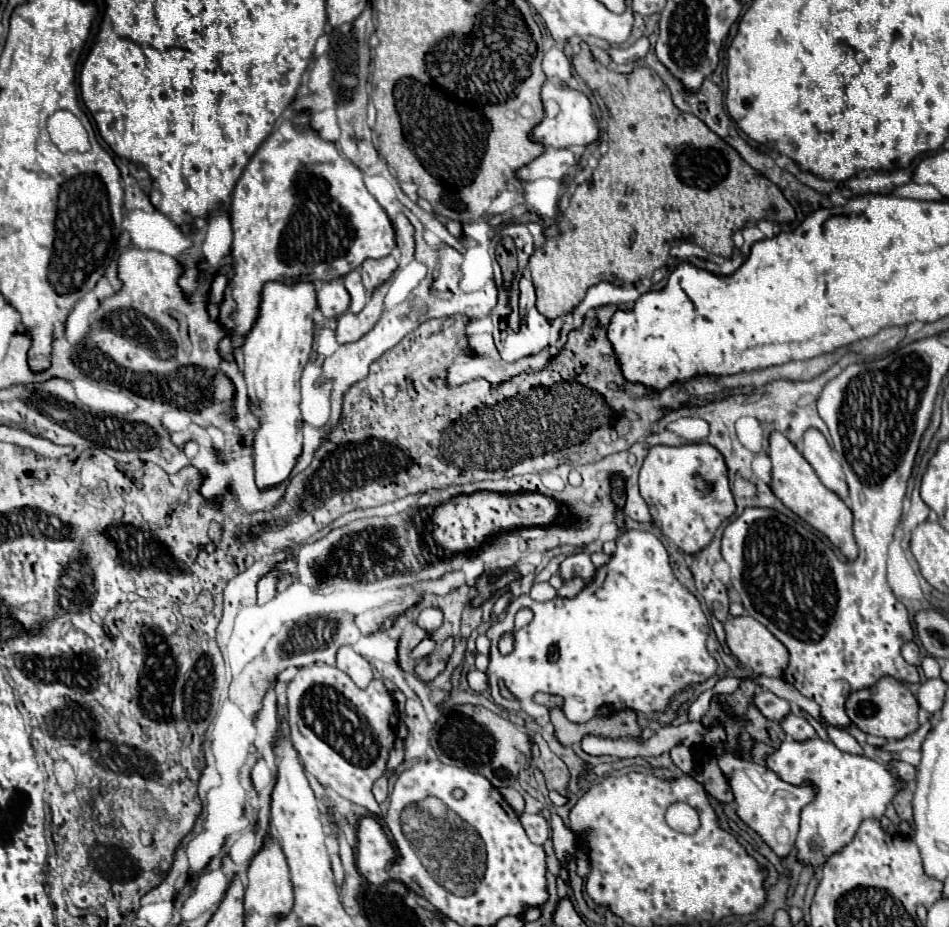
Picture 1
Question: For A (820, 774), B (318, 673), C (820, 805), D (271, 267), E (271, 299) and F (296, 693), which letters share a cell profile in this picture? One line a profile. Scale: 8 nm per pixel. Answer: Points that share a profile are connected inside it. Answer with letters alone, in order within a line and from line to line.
A C
B F
D
E

